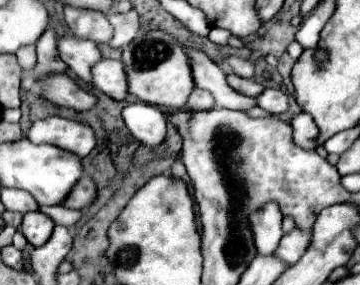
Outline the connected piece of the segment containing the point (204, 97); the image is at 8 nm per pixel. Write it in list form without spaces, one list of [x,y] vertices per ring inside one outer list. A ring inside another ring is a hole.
[[[195,89],[189,97],[189,103],[187,103],[187,109],[189,111],[205,111],[205,109],[211,109],[215,107],[215,99],[211,97],[209,91],[203,91],[203,89]]]

